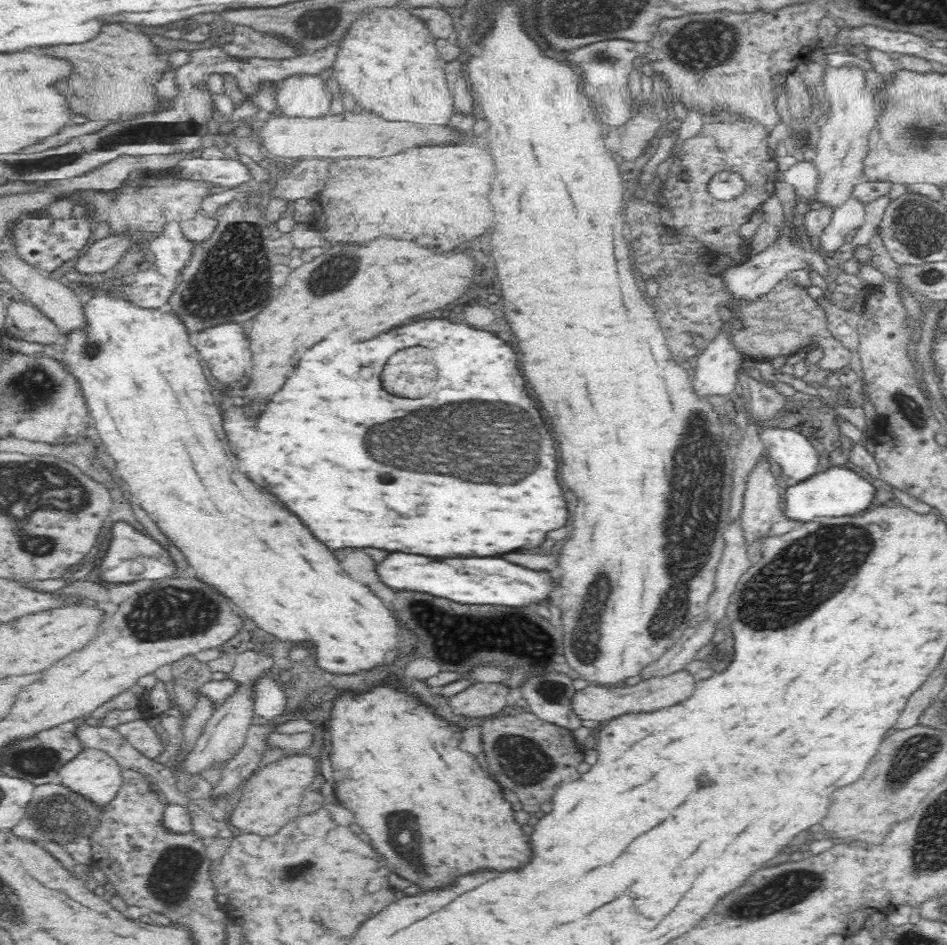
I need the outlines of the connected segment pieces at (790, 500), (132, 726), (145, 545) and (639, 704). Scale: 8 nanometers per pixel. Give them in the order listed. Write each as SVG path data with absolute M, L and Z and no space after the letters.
M825 470L811 476L804 482L790 485L783 491L785 496L785 516L792 520L810 522L816 516L848 516L864 511L875 498L874 486L858 473L844 470Z
M140 717L126 723L121 723L114 727L126 740L128 740L135 750L138 750L147 758L155 759L164 752L166 745L157 736L148 719Z
M124 520L114 521L116 524L112 524L112 528L110 528L110 544L108 544L106 556L100 560L100 564L96 568L98 580L102 580L102 583L112 582L117 585L136 582L136 580L160 580L166 576L174 576L174 572L176 572L174 560L153 537L138 532Z
M685 668L663 677L644 679L635 685L590 684L573 693L571 707L581 720L597 720L598 722L604 720L605 722L623 714L654 712L658 708L674 706L686 700L694 692L694 686L696 686L696 681L692 680L692 688L688 690L688 672Z

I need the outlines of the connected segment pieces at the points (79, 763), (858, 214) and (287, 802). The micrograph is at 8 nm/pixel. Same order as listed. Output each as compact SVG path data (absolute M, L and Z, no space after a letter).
M82 746L82 750L60 768L59 782L81 796L106 806L123 784L122 767L102 750Z
M851 196L846 198L840 207L833 209L831 223L817 239L819 248L828 258L845 243L850 232L864 224L866 220L865 206L866 203Z
M292 753L288 758L276 760L274 763L262 764L243 786L234 792L238 802L227 816L227 822L236 828L270 836L276 834L280 826L284 826L294 816L294 806L298 804L302 792L314 782L316 764L310 755Z

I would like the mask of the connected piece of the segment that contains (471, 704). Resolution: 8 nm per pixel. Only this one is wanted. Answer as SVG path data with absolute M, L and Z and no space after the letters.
M478 668L476 680L468 680L468 688L450 696L448 704L454 714L478 718L499 713L506 705L509 694L506 685L500 686L500 669Z

